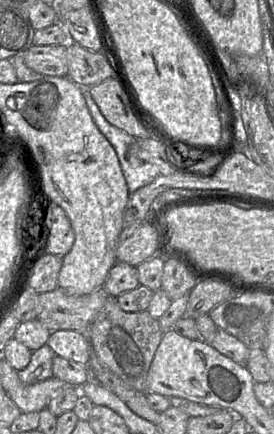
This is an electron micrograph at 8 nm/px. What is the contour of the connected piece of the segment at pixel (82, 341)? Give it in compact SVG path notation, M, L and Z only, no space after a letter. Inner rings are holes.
M71 330L51 332L47 345L57 356L88 366L90 341L86 335Z

